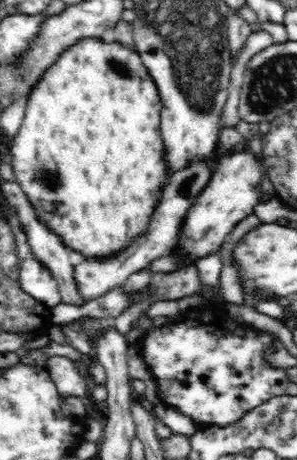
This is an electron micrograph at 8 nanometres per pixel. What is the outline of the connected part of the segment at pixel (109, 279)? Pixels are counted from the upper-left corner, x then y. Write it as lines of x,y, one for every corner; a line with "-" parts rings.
205,161
192,163
188,168
172,174
162,192
160,204
155,208
156,212
151,214
147,230
143,232
144,236
134,240
122,252
116,252
116,256
108,256
107,259
86,259
75,267
75,278
80,295
86,300
102,296
112,288
123,284
133,273
145,270
154,260
171,255
180,238
179,228
182,226
187,210
193,205
198,194
208,186
210,178
212,178
211,165
210,162

